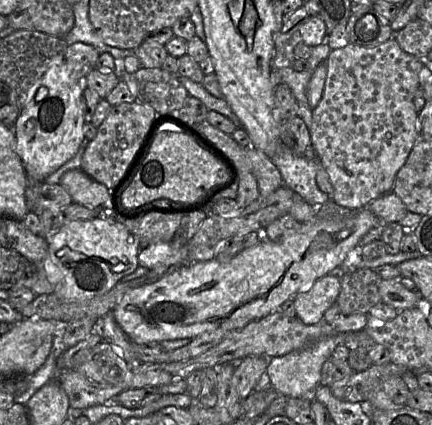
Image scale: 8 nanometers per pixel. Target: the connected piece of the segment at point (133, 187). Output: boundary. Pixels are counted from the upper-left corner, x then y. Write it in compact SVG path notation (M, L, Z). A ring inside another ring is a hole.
M164 123L133 181L123 192L122 201L125 209L131 213L163 200L185 207L194 206L204 203L216 188L230 178L231 174L225 166L198 146L190 136L178 126Z

